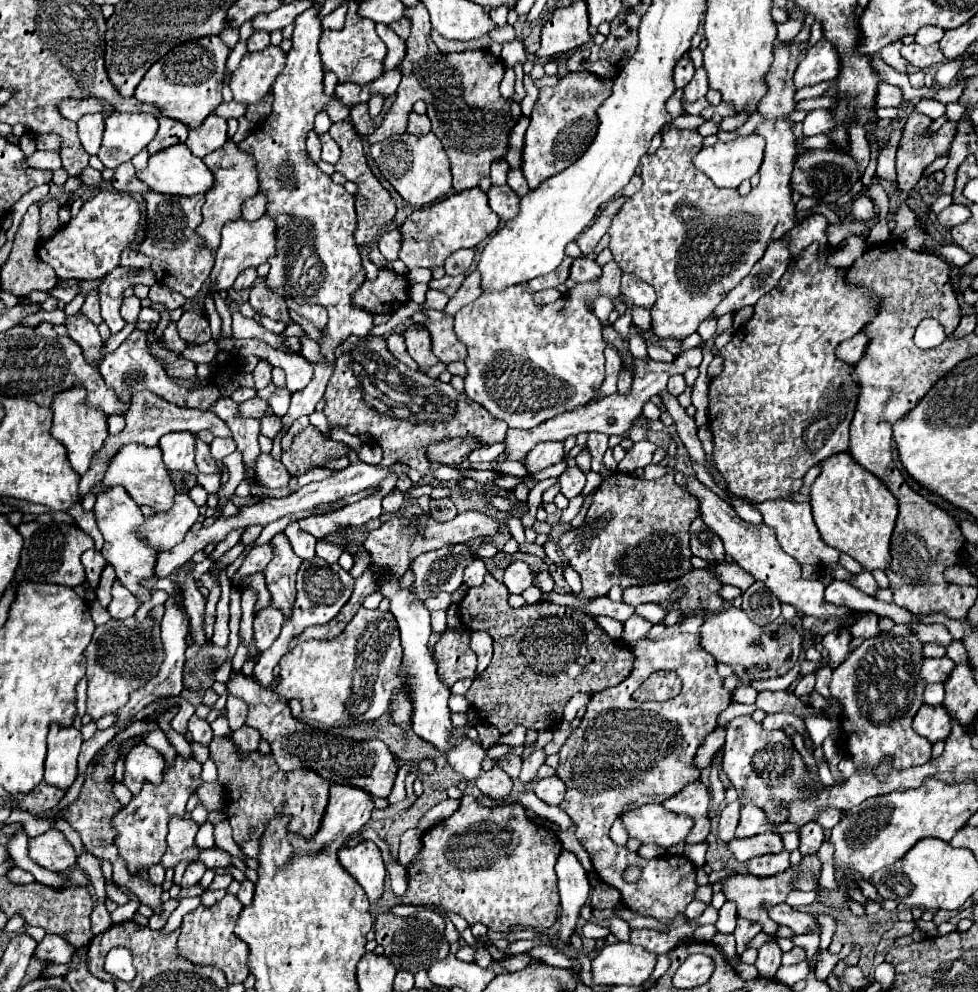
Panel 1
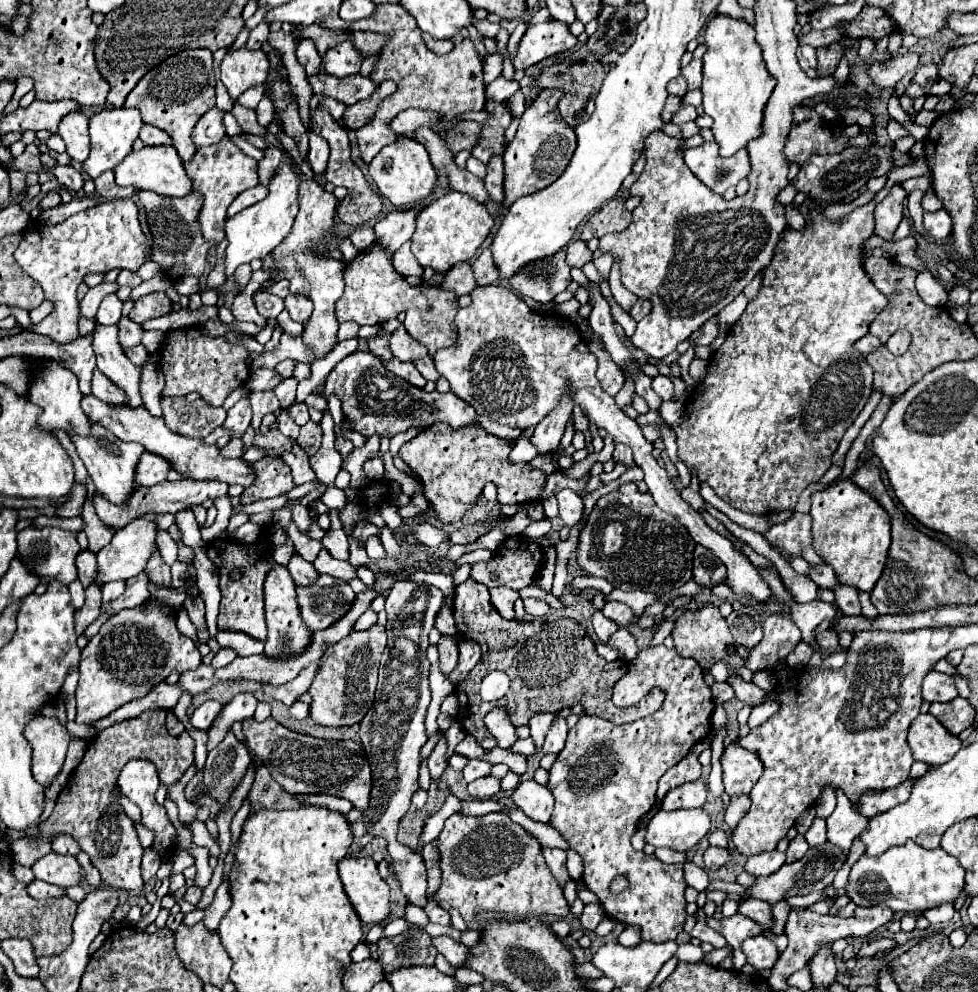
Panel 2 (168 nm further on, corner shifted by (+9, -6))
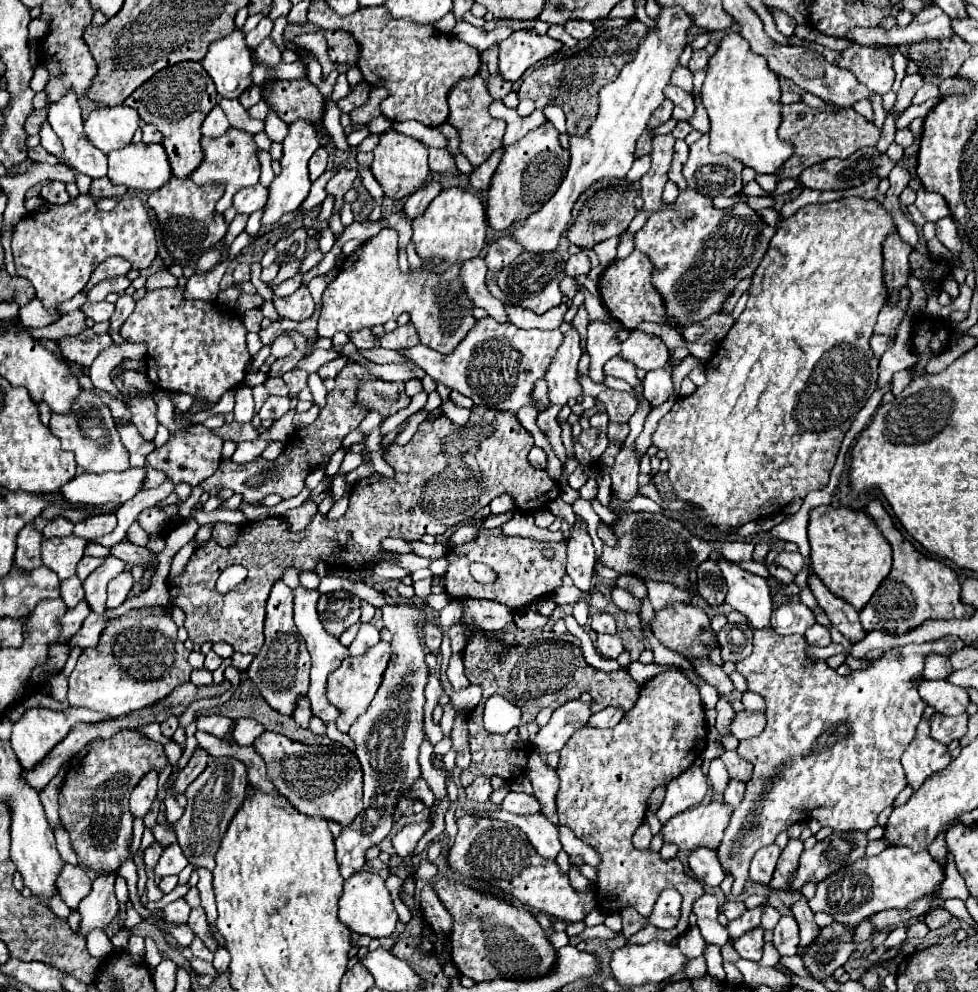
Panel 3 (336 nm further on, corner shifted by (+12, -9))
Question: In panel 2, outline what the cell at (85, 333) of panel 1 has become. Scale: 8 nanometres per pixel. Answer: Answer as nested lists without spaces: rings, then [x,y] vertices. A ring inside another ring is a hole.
[[[123,198],[123,200],[107,200],[101,202],[95,208],[83,210],[73,214],[71,218],[67,218],[61,224],[45,224],[45,222],[33,222],[27,226],[27,230],[23,232],[23,240],[19,242],[19,248],[15,250],[15,260],[17,264],[33,278],[41,284],[45,298],[53,302],[53,312],[39,324],[32,324],[29,332],[35,334],[45,334],[51,336],[53,340],[65,344],[69,340],[77,340],[77,320],[79,320],[79,304],[77,304],[77,286],[83,282],[83,278],[91,272],[109,272],[113,268],[127,268],[131,272],[137,272],[139,266],[147,260],[145,256],[147,250],[147,236],[141,230],[139,224],[139,208],[131,198]]]

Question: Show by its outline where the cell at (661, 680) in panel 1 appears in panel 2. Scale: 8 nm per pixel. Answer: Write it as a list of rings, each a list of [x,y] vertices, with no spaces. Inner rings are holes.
[[[471,578],[455,588],[453,614],[459,634],[463,638],[473,638],[481,646],[481,660],[475,664],[469,676],[455,688],[455,694],[459,698],[459,722],[463,724],[467,734],[475,736],[481,748],[491,748],[495,744],[495,740],[483,726],[483,718],[487,712],[499,706],[507,710],[513,726],[527,724],[529,718],[537,712],[559,712],[575,704],[581,704],[587,714],[595,714],[621,725],[652,714],[662,706],[665,699],[665,694],[659,688],[655,688],[633,706],[616,707],[611,701],[611,696],[615,682],[627,674],[629,664],[625,660],[605,662],[595,652],[595,644],[585,634],[585,630],[575,620],[569,618],[553,622],[503,620],[499,614],[495,614],[495,608],[491,608],[489,590],[483,584],[473,582]],[[491,670],[505,672],[511,678],[511,688],[503,698],[495,702],[481,702],[479,684],[483,676],[487,676],[487,672]]]

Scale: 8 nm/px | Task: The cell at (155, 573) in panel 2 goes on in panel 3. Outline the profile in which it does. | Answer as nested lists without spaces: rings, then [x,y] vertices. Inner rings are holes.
[[[120,541],[120,543],[112,545],[110,555],[126,561],[128,565],[140,565],[140,567],[152,569],[152,571],[158,569],[158,553],[154,553],[146,547],[138,547],[130,541]]]

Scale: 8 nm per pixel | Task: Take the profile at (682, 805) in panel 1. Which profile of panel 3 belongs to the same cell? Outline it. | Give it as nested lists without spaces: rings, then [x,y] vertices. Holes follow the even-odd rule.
[[[696,759],[692,763],[692,767],[688,767],[682,775],[678,775],[676,779],[672,779],[666,785],[666,797],[660,805],[660,809],[656,811],[660,823],[668,821],[670,817],[674,817],[694,805],[700,805],[706,791],[708,791],[706,777],[700,771],[700,759]]]

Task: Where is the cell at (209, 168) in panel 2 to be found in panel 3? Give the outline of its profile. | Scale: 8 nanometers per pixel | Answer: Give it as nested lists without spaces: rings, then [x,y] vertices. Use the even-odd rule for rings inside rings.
[[[228,129],[222,137],[218,139],[202,139],[202,151],[204,159],[196,171],[190,173],[188,179],[196,183],[196,187],[206,187],[206,185],[222,185],[224,195],[216,205],[216,213],[224,213],[228,207],[232,207],[232,197],[236,191],[256,185],[260,179],[260,163],[256,157],[256,143],[252,141],[252,135],[246,131],[238,129]]]

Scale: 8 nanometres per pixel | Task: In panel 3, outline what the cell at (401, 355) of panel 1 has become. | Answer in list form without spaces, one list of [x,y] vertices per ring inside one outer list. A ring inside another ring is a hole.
[[[362,329],[362,331],[356,331],[350,335],[352,343],[358,347],[358,349],[374,349],[376,347],[376,339],[372,335],[370,329]]]

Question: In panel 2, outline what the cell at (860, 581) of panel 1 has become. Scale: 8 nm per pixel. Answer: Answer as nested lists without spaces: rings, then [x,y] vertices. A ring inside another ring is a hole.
[[[811,564],[807,576],[809,576],[817,586],[821,586],[821,588],[833,588],[833,586],[839,584],[837,578],[835,578],[833,568],[827,566],[827,564]]]

